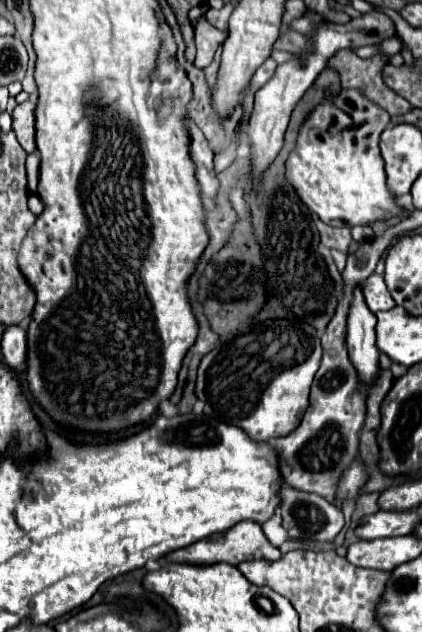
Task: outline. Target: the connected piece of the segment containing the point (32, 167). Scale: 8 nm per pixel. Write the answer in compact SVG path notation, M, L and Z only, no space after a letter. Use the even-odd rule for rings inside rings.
M31 152L27 156L27 186L29 186L29 192L35 194L37 192L37 172L39 172L39 154L37 152Z

